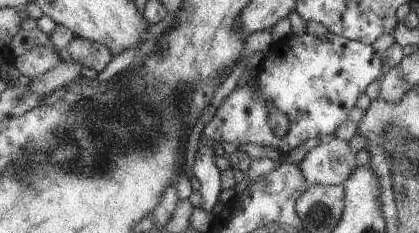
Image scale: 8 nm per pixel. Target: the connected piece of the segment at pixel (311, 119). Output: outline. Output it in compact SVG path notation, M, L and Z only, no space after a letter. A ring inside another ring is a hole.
M327 32L321 38L307 34L293 34L272 42L265 51L259 68L255 74L257 86L252 90L246 89L246 85L237 86L222 103L215 109L211 120L204 123L203 129L198 137L198 148L194 155L192 171L197 181L199 181L198 193L201 197L201 209L211 211L213 205L217 202L217 195L220 193L220 176L214 161L211 159L209 141L211 142L234 142L234 143L255 143L263 147L273 147L278 149L281 155L286 154L299 143L311 139L311 137L321 137L333 135L333 129L345 121L347 113L355 105L355 99L359 93L365 91L367 83L373 81L375 77L381 77L383 73L381 68L382 60L379 55L373 51L371 46L365 45L355 40L348 40L341 36ZM267 101L271 105L286 115L289 122L289 129L281 136L277 137L271 132L267 125Z

